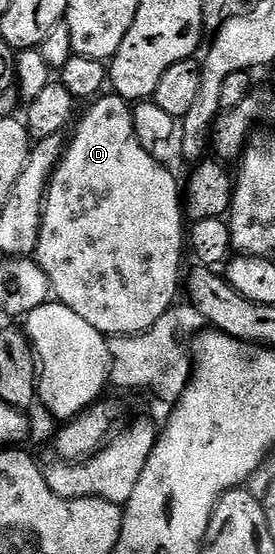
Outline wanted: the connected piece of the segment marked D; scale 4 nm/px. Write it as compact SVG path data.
M103 95L92 100L83 118L78 118L74 126L75 134L71 141L66 142L63 157L55 168L51 182L47 184L47 198L43 200L43 218L41 219L41 231L37 239L37 247L33 259L45 271L45 275L51 284L51 292L57 298L59 304L69 307L69 311L77 311L85 323L93 323L97 331L101 331L108 338L127 337L146 332L168 316L171 304L175 301L175 292L181 289L181 273L179 268L183 265L183 253L185 257L185 211L181 202L181 181L176 174L171 173L163 166L158 156L152 150L144 147L137 139L133 127L132 106L123 98L114 95Z

